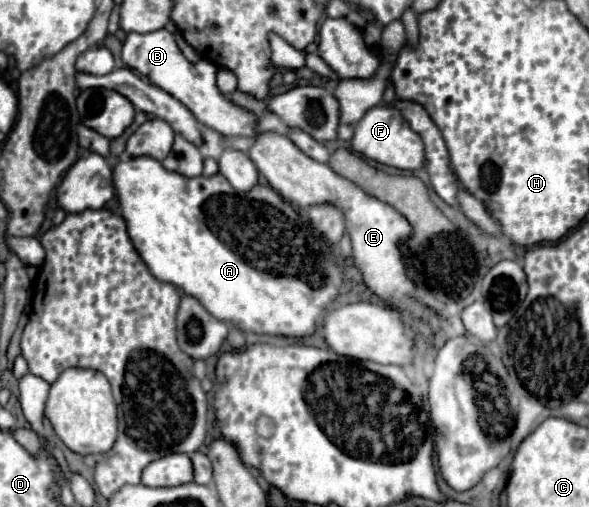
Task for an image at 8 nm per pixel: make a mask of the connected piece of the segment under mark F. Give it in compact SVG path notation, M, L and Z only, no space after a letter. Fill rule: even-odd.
M378 105L372 107L356 125L354 137L352 137L352 149L362 153L364 157L370 157L378 163L396 167L396 169L406 169L406 171L416 171L426 165L424 161L424 141L418 133L412 133L408 121L404 121L402 113L394 107L388 105Z

